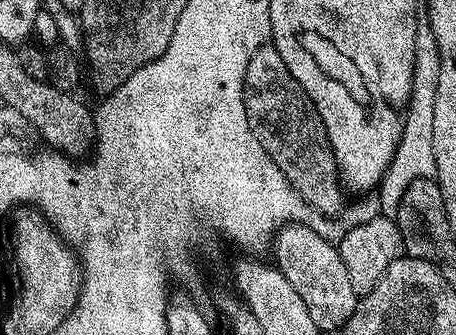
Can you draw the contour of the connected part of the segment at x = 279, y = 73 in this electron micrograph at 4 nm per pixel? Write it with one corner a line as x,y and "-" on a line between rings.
274,45
258,47
245,69
243,100
249,125
261,141
261,149
269,153
271,160
281,169
285,181
311,207
312,212
332,217
343,207
345,188
335,166
335,154
329,145
325,125
313,105
313,101
301,89
301,85
289,73
281,53

